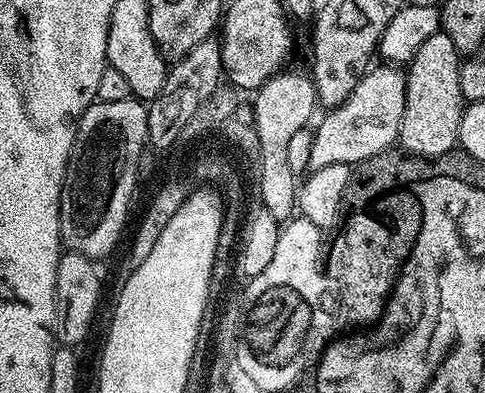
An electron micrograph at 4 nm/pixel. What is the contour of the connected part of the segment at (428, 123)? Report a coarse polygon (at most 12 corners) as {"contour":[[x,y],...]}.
{"contour":[[443,32],[406,66],[399,145],[457,149],[462,56]]}

